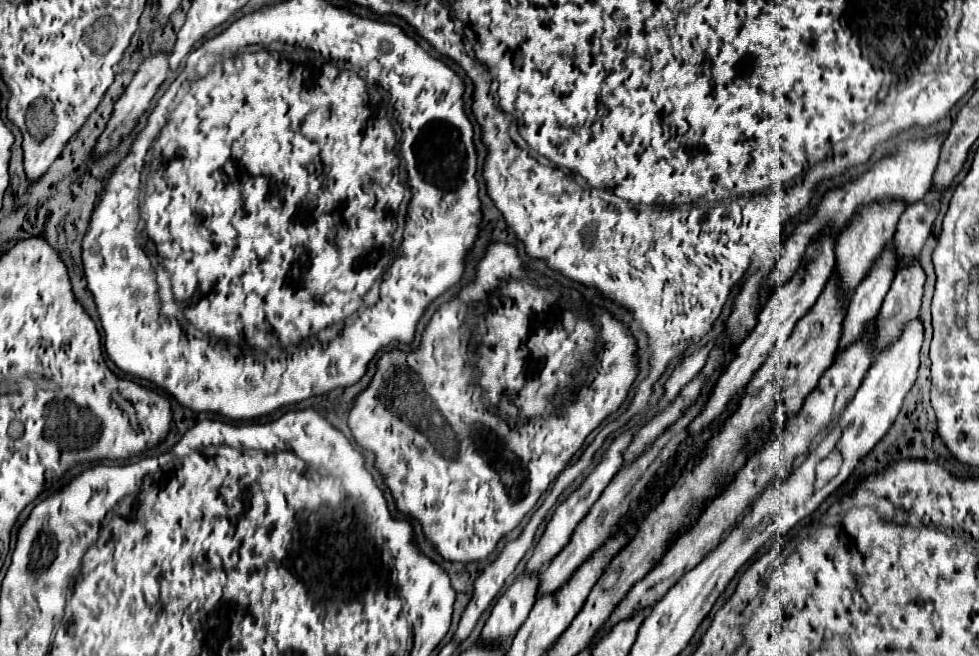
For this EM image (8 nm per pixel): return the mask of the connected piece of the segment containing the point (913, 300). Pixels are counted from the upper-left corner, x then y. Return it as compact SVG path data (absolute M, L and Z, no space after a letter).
M918 258L896 270L890 292L878 312L878 350L900 336L902 326L920 314L926 274Z

